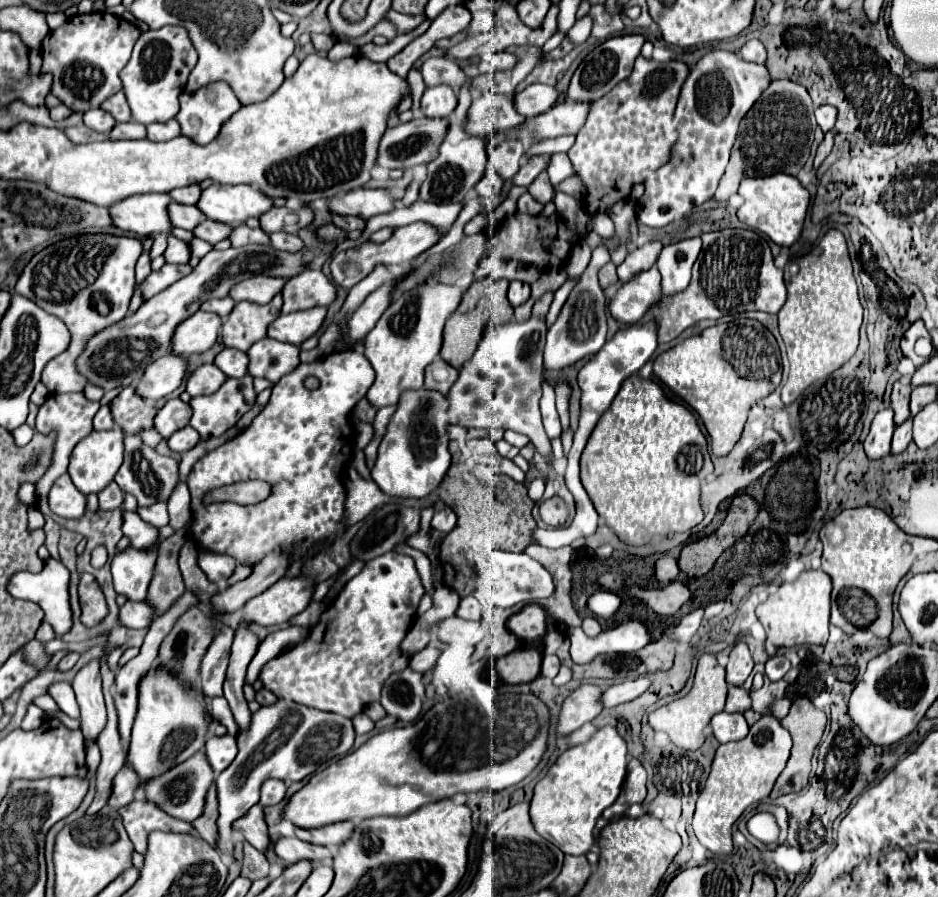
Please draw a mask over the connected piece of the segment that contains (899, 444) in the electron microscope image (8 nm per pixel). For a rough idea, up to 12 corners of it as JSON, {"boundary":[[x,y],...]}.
{"boundary":[[913,417],[895,429],[891,453],[899,453],[911,441]]}

